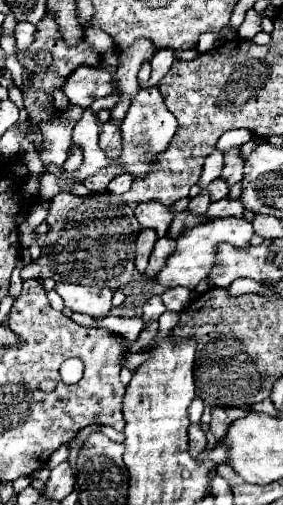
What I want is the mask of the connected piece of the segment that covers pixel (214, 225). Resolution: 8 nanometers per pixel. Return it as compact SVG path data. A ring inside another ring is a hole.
M229 217L229 219L213 219L209 223L203 223L203 225L197 225L193 229L187 229L187 231L183 231L177 237L175 251L169 255L165 267L159 273L155 273L153 283L159 283L165 289L173 289L177 285L187 287L187 289L195 289L197 283L207 277L207 273L211 271L211 267L215 263L217 243L227 241L227 243L233 243L235 247L245 249L245 247L249 247L251 235L253 235L251 223L245 221L245 219L233 219L233 217Z

